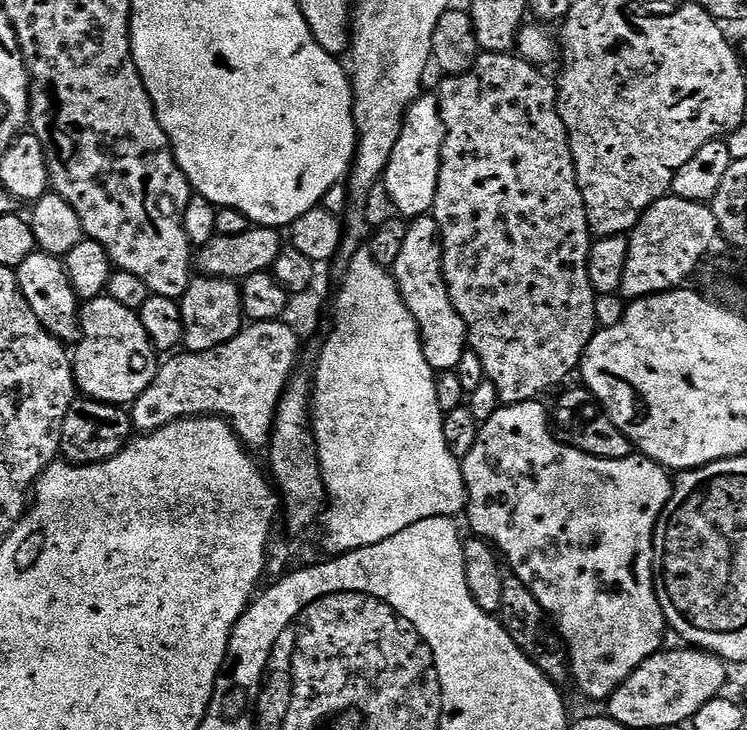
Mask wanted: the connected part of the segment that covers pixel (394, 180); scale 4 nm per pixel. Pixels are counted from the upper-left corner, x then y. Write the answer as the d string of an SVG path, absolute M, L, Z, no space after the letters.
M421 95L408 108L398 142L390 154L390 162L382 177L382 188L388 191L392 204L404 218L426 216L431 213L438 190L440 159L444 145L444 123L440 113L440 101L435 95Z

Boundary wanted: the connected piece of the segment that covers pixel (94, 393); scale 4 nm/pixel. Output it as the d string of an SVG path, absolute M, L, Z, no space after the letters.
M106 294L81 307L80 339L75 348L76 387L89 400L131 405L156 377L158 353L152 347L139 315L126 310L126 306L114 302L114 298Z

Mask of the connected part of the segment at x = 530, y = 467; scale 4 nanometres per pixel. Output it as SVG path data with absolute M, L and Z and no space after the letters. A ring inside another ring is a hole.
M539 399L527 400L521 404L505 404L499 408L489 420L479 425L479 432L473 448L462 459L464 470L464 486L468 490L468 503L466 505L466 517L468 524L473 528L479 539L488 541L493 549L506 561L507 567L520 579L534 594L534 598L545 613L556 615L556 624L560 627L560 636L568 647L568 664L572 667L572 676L580 687L584 696L592 700L607 701L614 694L614 690L626 677L642 662L646 662L655 652L661 651L666 633L666 621L664 611L660 609L660 603L656 597L656 582L652 578L652 539L658 518L666 506L666 502L672 493L673 477L669 469L654 462L643 454L633 454L626 458L607 460L586 454L582 450L572 448L562 443L550 427L550 412L540 405Z

